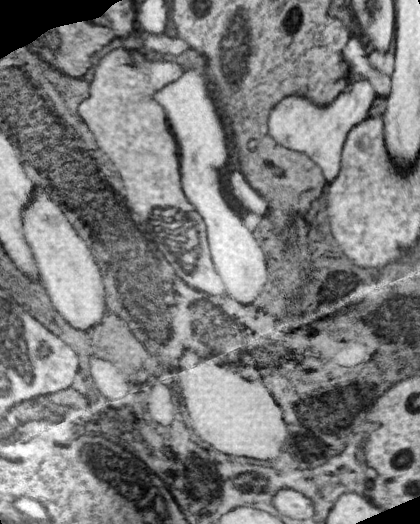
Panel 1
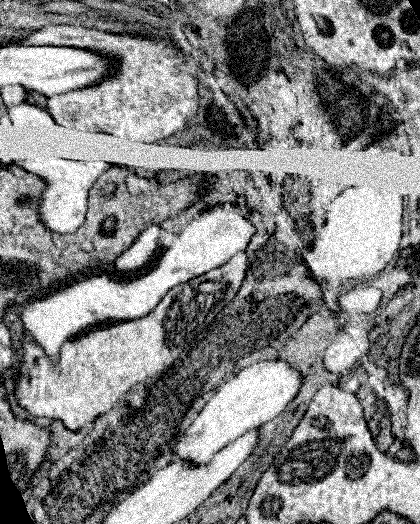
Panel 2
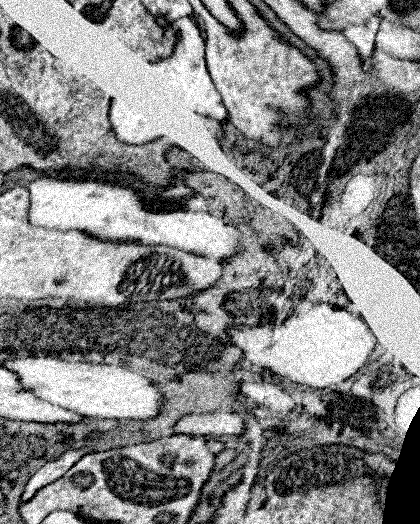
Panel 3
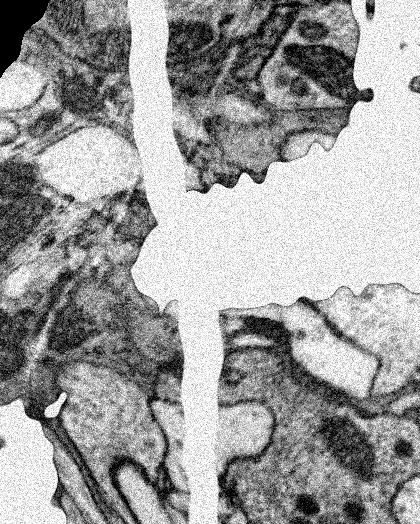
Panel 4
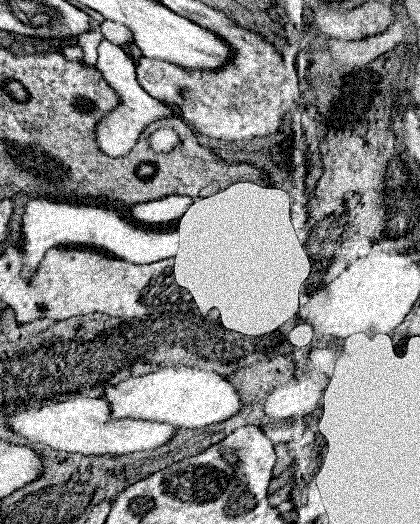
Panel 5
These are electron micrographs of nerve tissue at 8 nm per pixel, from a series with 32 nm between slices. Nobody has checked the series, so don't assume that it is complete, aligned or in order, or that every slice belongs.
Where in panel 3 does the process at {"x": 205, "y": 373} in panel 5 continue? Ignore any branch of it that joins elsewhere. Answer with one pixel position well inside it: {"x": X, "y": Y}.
{"x": 108, "y": 391}

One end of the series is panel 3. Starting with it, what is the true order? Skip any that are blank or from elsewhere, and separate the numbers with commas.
3, 4, 1, 2, 5

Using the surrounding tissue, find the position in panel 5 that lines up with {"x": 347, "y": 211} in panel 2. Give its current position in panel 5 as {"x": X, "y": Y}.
{"x": 362, "y": 274}

